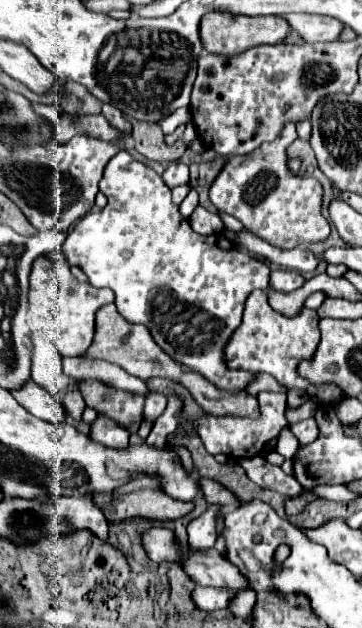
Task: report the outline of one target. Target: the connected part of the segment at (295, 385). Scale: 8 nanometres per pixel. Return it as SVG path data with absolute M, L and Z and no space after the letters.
M253 291L245 303L243 323L233 333L225 347L225 359L233 369L247 369L255 373L269 373L279 383L289 389L301 389L309 393L315 401L321 403L339 403L341 391L335 385L317 385L315 389L297 375L299 359L309 359L319 343L319 327L317 313L311 309L303 309L297 317L283 317L273 311L267 303L267 291Z

